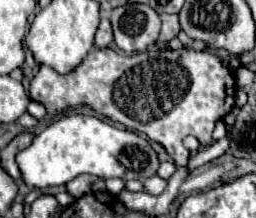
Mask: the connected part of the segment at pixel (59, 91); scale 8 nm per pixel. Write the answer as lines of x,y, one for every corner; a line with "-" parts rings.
96,49
70,75
58,75
42,65
30,81
30,97
46,107
48,115
80,105
92,107
96,113
124,127
144,133
160,143
176,167
186,165
190,151
182,145
186,135
194,135
202,147
212,143
216,121
224,119
234,107
236,79
222,63
218,53
194,49
158,49
136,55
120,55
114,49

